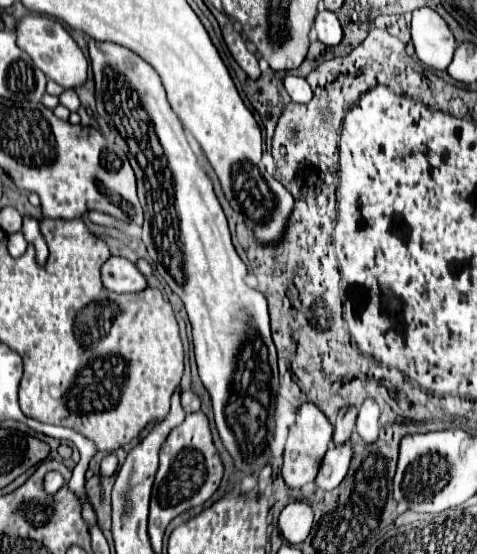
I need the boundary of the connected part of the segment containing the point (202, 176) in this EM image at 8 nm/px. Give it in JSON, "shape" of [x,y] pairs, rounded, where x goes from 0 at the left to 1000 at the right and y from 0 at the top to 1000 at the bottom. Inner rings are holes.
{"shape":[[[187,76],[191,123],[199,134],[199,181],[203,206],[229,224],[245,264],[262,274],[275,303],[287,318],[287,354],[304,383],[296,433],[308,444],[312,466],[329,498],[384,542],[392,574],[400,581],[405,635],[417,668],[417,682],[434,700],[451,747],[451,773],[488,827],[493,848],[509,859],[543,852],[568,830],[568,798],[577,787],[577,718],[585,704],[581,635],[564,596],[564,563],[556,534],[514,513],[518,480],[497,462],[476,394],[447,347],[447,332],[405,278],[379,217],[358,199],[342,152],[329,130],[283,94],[237,76]]]}

